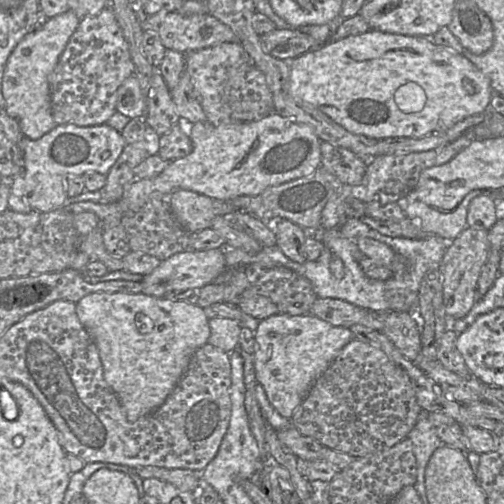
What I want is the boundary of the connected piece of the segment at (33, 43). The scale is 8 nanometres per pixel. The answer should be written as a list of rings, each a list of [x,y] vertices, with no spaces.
[[[71,9],[49,18],[41,29],[25,35],[8,58],[2,79],[5,110],[19,122],[25,137],[37,140],[57,125],[52,114],[51,76],[80,20]]]

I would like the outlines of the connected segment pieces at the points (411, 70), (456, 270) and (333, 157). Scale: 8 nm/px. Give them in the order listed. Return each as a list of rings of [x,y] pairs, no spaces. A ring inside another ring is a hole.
[[[370,29],[365,33],[329,41],[290,61],[289,93],[295,100],[319,109],[349,132],[378,140],[397,137],[421,138],[443,132],[468,116],[490,111],[493,92],[489,77],[470,60],[449,48],[438,46],[431,37]],[[410,82],[424,89],[427,100],[419,112],[404,113],[397,107],[394,96],[400,86]]]
[[[466,227],[461,234],[447,244],[439,270],[443,283],[443,303],[447,316],[453,320],[463,318],[477,301],[477,285],[481,270],[490,252],[488,230]]]
[[[321,141],[321,166],[343,184],[359,185],[367,171],[367,160],[350,150]]]

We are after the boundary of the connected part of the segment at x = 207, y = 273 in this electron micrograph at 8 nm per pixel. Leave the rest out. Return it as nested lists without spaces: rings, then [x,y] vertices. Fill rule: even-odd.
[[[223,249],[186,250],[170,256],[155,268],[150,274],[144,275],[142,293],[162,298],[173,296],[188,289],[200,288],[212,283],[226,269]]]

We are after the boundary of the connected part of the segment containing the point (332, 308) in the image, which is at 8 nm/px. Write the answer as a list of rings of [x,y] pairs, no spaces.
[[[321,297],[316,299],[310,311],[311,315],[337,327],[360,324],[381,332],[381,318],[376,313],[344,300]]]

